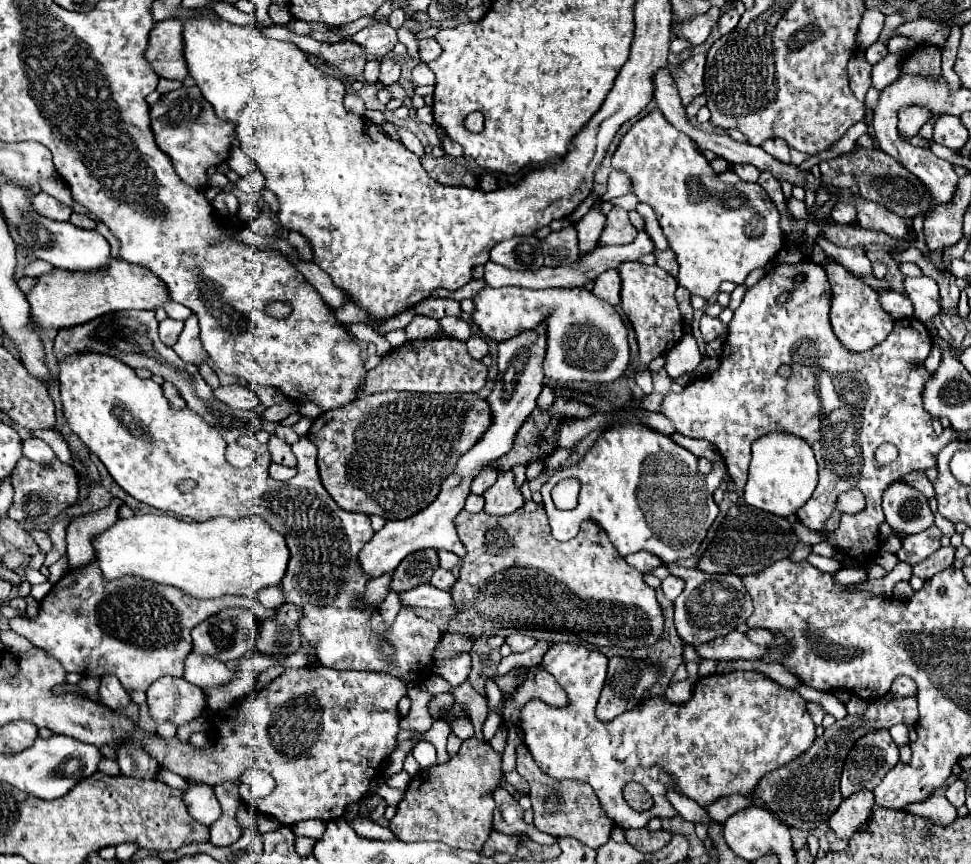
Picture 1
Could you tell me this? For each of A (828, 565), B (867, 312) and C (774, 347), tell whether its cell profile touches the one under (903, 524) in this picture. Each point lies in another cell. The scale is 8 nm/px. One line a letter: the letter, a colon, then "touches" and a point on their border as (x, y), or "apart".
A: apart
B: apart
C: touches (881, 499)

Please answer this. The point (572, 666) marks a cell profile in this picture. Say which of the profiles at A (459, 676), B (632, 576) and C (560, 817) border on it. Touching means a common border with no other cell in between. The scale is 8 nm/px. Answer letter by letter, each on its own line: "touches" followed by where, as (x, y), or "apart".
A: apart
B: touches (581, 643)
C: touches (570, 779)

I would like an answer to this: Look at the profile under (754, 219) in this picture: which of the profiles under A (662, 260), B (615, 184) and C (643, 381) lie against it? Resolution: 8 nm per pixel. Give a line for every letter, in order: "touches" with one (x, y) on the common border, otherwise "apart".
A: touches (676, 261)
B: touches (626, 176)
C: apart

